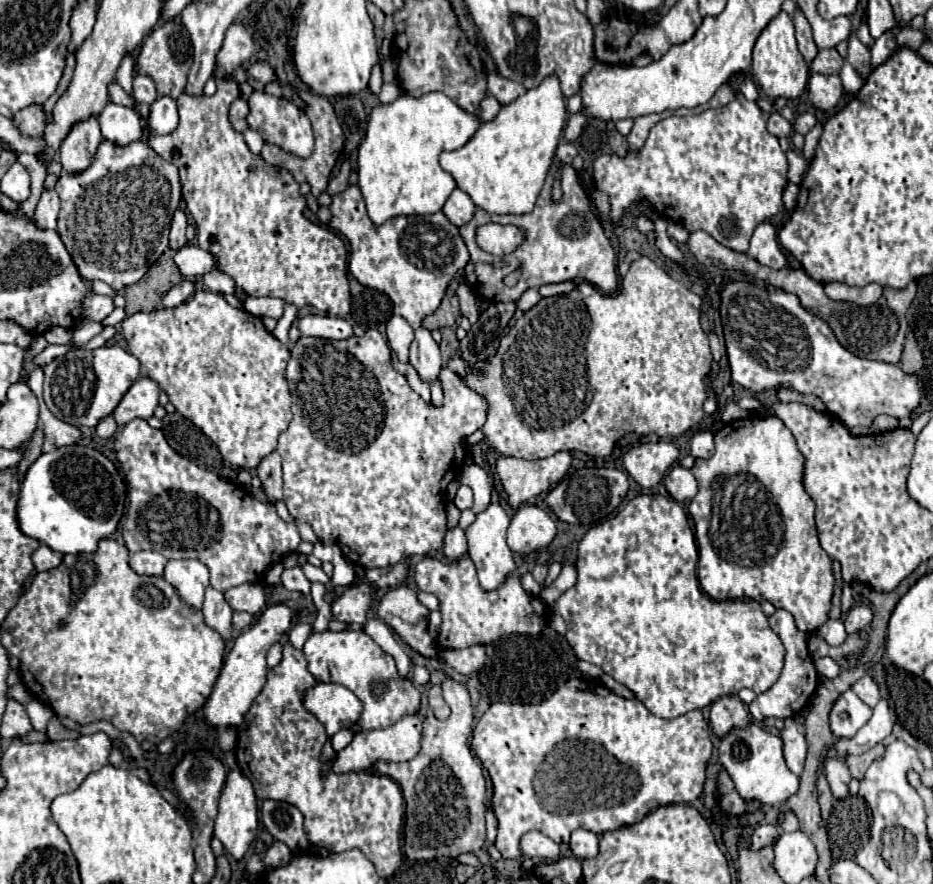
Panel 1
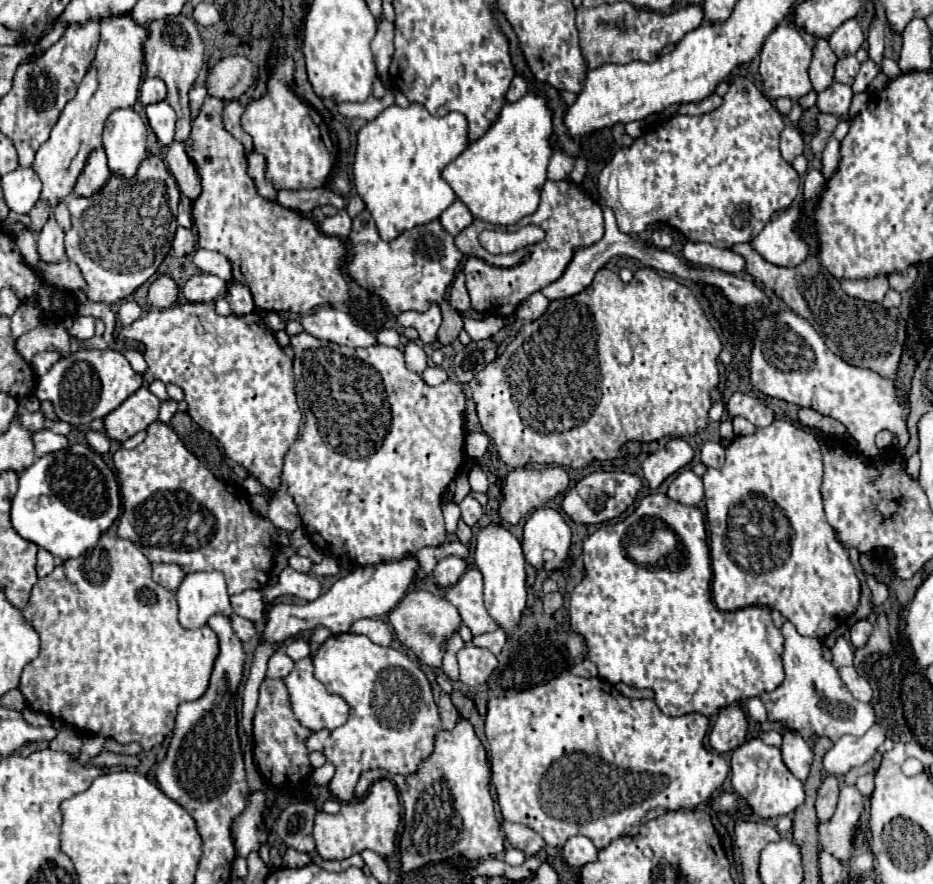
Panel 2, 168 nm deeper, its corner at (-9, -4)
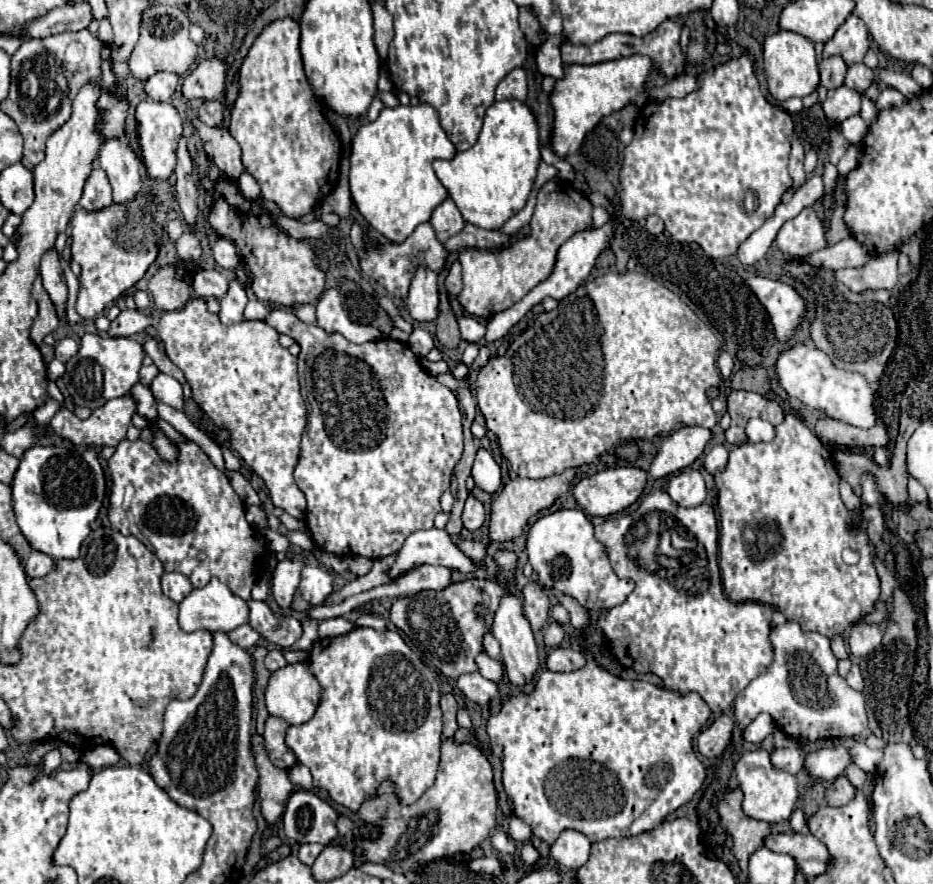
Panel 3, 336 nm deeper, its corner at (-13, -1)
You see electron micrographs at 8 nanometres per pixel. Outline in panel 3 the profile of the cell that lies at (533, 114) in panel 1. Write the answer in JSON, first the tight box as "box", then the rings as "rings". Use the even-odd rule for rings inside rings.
{"box":[434,101,540,229],"rings":[[[498,101],[486,111],[476,145],[456,153],[454,159],[434,161],[434,171],[466,223],[482,229],[500,229],[526,205],[538,163],[540,139],[530,107],[520,101]]]}

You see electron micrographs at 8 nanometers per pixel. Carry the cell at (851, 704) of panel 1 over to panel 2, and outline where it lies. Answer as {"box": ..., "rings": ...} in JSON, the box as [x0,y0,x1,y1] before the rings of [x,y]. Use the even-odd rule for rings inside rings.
{"box":[760,622,876,742],"rings":[[[784,622],[782,634],[786,638],[782,658],[786,678],[774,692],[760,696],[768,710],[768,720],[782,722],[788,730],[800,732],[806,740],[810,734],[828,736],[832,742],[844,734],[862,736],[876,722],[872,704],[858,702],[850,690],[846,690],[846,684],[840,680],[836,668],[822,658],[820,642],[816,638],[800,636],[792,622]]]}

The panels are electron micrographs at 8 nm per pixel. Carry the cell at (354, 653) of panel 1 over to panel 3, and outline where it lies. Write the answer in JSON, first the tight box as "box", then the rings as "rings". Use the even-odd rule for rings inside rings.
{"box":[286,627,442,813],"rings":[[[356,627],[346,635],[318,639],[306,665],[320,683],[322,699],[310,721],[288,727],[286,745],[298,763],[312,771],[314,785],[326,789],[332,801],[354,813],[370,795],[378,795],[382,781],[394,785],[400,803],[410,805],[418,801],[420,795],[434,785],[440,763],[442,711],[438,705],[440,689],[436,673],[420,661],[396,631],[376,631],[368,627]]]}

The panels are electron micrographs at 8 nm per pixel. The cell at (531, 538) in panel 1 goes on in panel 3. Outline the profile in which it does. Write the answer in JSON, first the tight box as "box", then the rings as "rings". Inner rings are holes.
{"box":[526,509,634,611],"rings":[[[562,509],[540,517],[528,531],[526,551],[544,591],[558,589],[560,593],[574,597],[588,611],[608,611],[618,603],[624,603],[634,589],[632,579],[618,579],[614,573],[606,547],[594,537],[594,525],[582,509]]]}

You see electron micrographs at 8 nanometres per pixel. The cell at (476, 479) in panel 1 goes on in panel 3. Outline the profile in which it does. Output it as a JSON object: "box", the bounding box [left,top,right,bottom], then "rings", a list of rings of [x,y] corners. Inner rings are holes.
{"box":[472,449,502,495],"rings":[[[478,449],[478,453],[476,453],[472,477],[476,481],[476,487],[480,487],[482,491],[486,491],[490,495],[494,495],[500,489],[500,485],[502,485],[500,465],[494,461],[494,457],[486,449]]]}

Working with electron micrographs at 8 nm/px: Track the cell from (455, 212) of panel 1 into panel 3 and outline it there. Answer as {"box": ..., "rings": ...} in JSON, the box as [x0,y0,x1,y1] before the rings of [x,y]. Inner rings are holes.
{"box":[428,199,466,243],"rings":[[[444,199],[434,211],[432,217],[428,221],[434,227],[434,233],[438,235],[440,243],[446,243],[446,239],[450,239],[452,235],[460,233],[462,227],[466,225],[456,203],[452,199]]]}

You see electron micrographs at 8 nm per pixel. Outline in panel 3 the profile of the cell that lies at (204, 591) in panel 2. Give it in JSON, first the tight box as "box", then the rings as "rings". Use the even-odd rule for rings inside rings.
{"box":[180,579,248,633],"rings":[[[210,579],[210,583],[206,587],[194,589],[182,603],[180,603],[180,627],[188,633],[192,631],[222,631],[228,633],[234,627],[240,627],[244,623],[248,623],[248,603],[244,599],[238,599],[238,595],[234,595],[220,579]]]}

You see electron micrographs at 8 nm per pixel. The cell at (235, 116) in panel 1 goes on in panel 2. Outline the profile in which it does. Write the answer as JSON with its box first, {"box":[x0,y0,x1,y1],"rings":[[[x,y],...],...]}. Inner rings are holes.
{"box":[222,100,252,150],"rings":[[[230,100],[230,102],[226,104],[226,108],[224,108],[222,120],[224,120],[226,130],[228,130],[236,140],[240,140],[246,150],[252,150],[250,134],[246,134],[246,132],[242,130],[242,124],[240,124],[240,120],[242,120],[242,110],[244,110],[244,104],[240,104],[238,100]]]}

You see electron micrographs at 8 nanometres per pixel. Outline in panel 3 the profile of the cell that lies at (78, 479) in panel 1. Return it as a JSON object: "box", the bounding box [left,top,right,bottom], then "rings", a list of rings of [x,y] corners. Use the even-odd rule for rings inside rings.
{"box":[12,445,106,559],"rings":[[[34,445],[26,455],[20,457],[18,471],[14,473],[12,483],[12,505],[18,519],[18,527],[32,549],[58,559],[76,559],[80,553],[80,543],[90,533],[90,523],[96,519],[106,493],[106,479],[100,467],[98,455],[94,449],[74,447],[74,445]]]}

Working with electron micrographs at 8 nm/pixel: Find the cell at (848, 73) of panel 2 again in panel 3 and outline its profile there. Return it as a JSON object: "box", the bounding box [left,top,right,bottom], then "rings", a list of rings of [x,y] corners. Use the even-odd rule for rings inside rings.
{"box":[844,63,874,93],"rings":[[[854,63],[848,67],[846,81],[844,81],[846,87],[850,87],[858,93],[864,93],[872,83],[874,83],[874,71],[868,69],[864,63]]]}

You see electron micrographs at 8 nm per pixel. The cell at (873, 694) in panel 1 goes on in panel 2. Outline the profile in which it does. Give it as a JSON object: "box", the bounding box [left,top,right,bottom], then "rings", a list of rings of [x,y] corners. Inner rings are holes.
{"box":[838,666,872,702],"rings":[[[852,666],[838,668],[838,674],[840,674],[842,682],[848,686],[848,690],[854,694],[854,698],[858,698],[862,702],[870,702],[872,700],[872,688],[870,688],[870,684],[862,676],[858,676]]]}

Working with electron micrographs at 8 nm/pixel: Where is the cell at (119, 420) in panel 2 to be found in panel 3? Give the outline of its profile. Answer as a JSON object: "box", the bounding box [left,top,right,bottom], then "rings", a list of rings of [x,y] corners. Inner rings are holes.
{"box":[48,381,136,447],"rings":[[[50,381],[48,385],[48,393],[52,399],[56,399],[60,403],[60,409],[58,413],[52,417],[52,429],[58,437],[74,443],[74,445],[80,445],[80,447],[116,447],[118,441],[122,441],[126,437],[126,429],[132,421],[132,415],[136,413],[136,405],[130,397],[118,397],[118,399],[112,399],[108,403],[104,403],[102,407],[94,409],[94,413],[88,417],[88,419],[78,419],[70,409],[66,409],[64,405],[64,395],[60,393],[60,389],[56,387],[54,381]]]}

